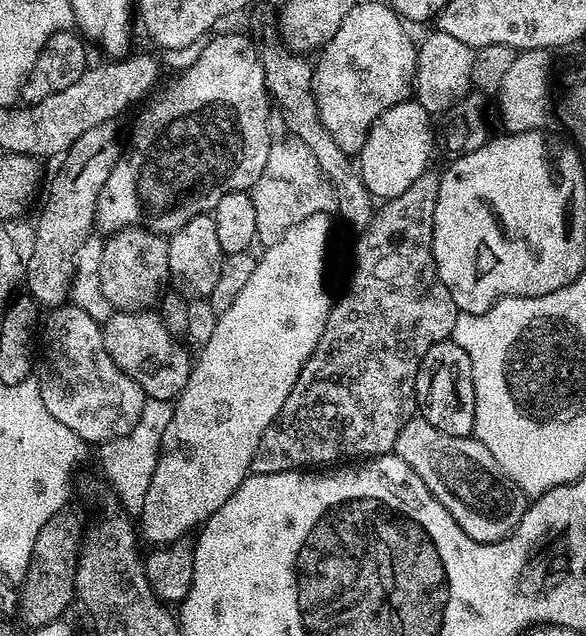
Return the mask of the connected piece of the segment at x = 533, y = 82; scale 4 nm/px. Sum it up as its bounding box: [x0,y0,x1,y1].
[497,48,553,133]

